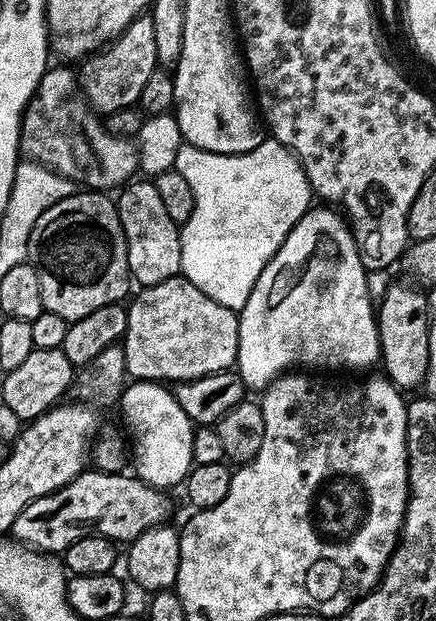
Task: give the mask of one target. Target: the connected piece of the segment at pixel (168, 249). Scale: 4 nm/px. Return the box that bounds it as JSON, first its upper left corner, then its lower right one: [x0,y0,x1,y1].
[115,181,181,288]

